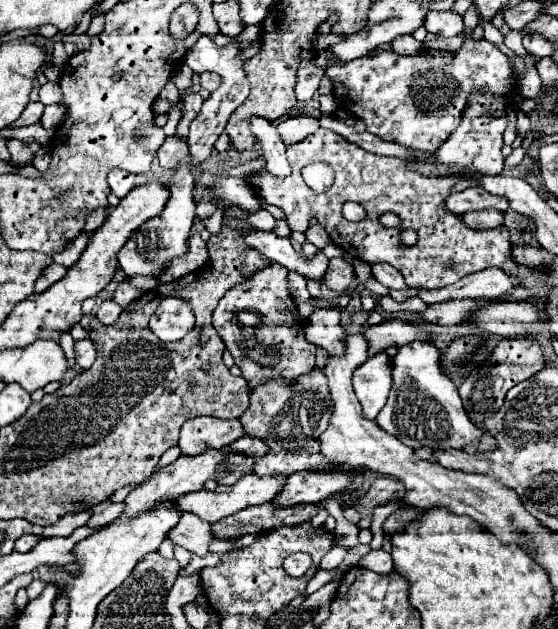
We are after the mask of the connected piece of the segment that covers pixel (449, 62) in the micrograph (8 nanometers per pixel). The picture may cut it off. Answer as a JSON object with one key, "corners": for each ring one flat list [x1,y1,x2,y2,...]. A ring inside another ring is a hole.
{"corners":[[464,34,464,44,456,52,422,50,416,56,400,56,388,50,372,50,370,54,350,62,340,62,338,58,328,56,324,72,334,86,334,96,338,104,346,108,354,118,362,120,370,134,428,154,436,152,440,144,458,128,472,92,500,94,506,98,508,94,516,94,518,88,512,60,504,52,500,52,500,48,496,48,492,42,484,38,474,40,468,34]]}

